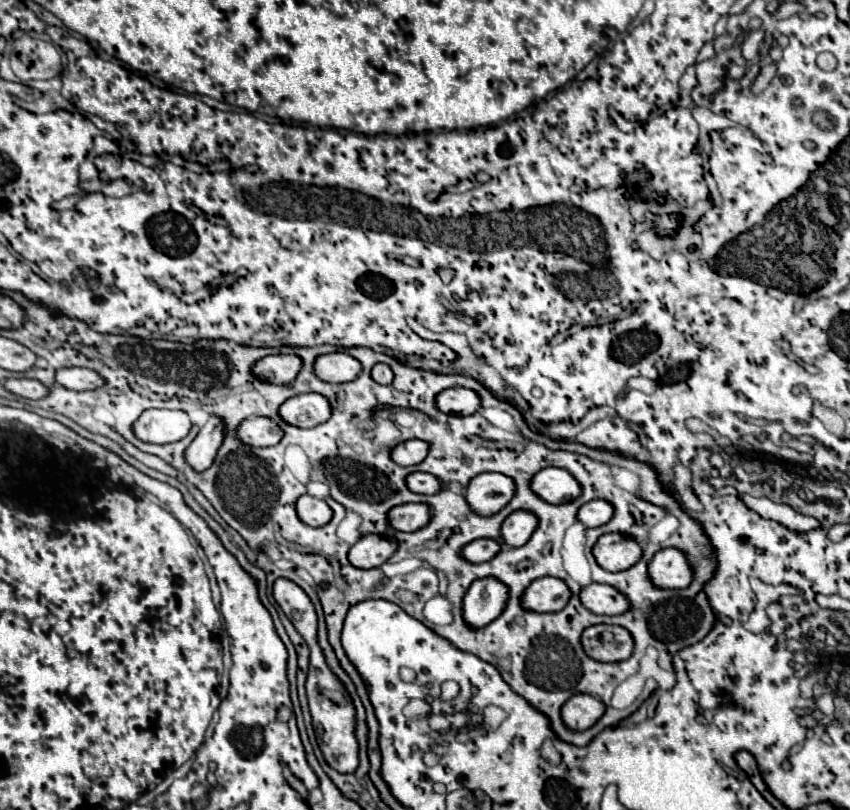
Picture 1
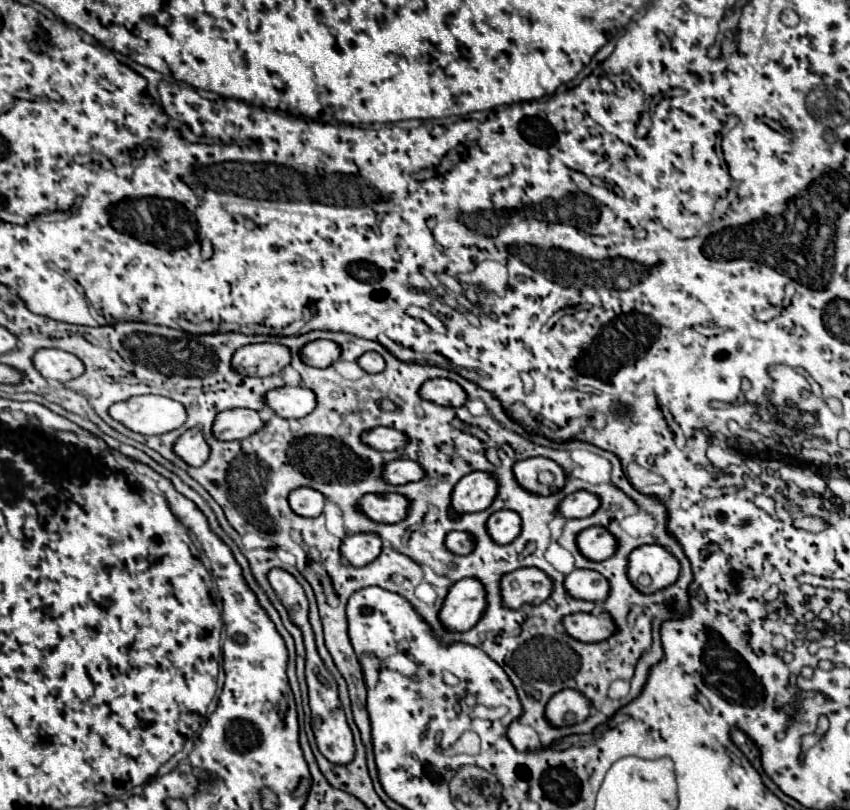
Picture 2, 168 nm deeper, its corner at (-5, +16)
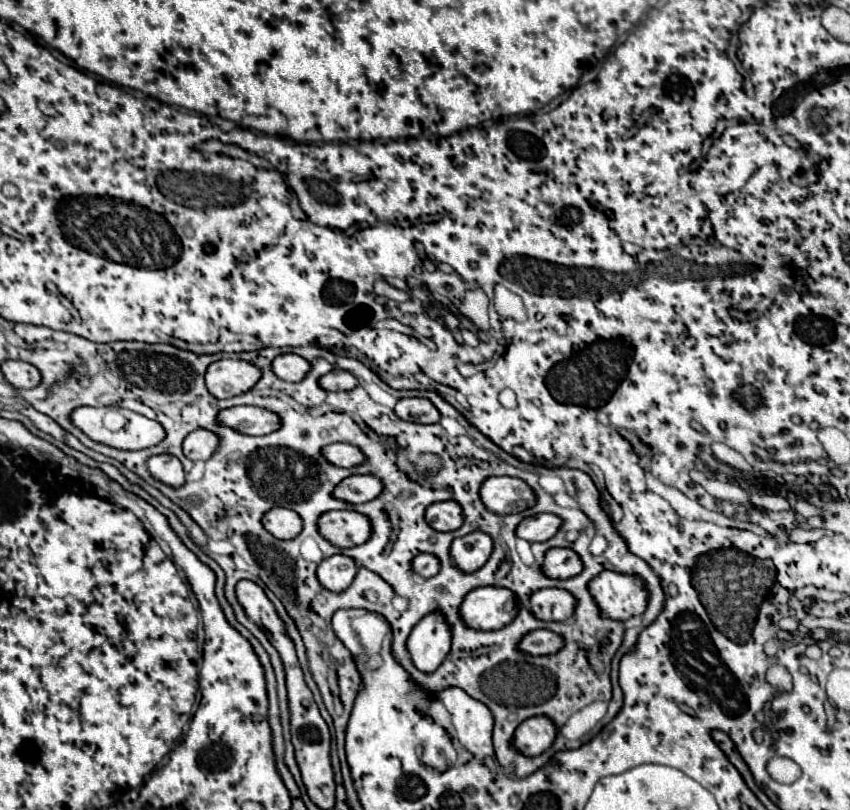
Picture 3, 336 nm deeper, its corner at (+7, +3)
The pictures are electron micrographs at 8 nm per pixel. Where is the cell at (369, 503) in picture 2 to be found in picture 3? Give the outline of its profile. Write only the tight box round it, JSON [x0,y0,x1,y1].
[319,511,371,547]

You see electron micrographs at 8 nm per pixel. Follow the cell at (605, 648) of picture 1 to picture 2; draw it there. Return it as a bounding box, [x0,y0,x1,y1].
[563,612,615,642]

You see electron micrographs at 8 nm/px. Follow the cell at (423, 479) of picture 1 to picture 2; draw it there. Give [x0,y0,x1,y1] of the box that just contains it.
[381,460,425,486]

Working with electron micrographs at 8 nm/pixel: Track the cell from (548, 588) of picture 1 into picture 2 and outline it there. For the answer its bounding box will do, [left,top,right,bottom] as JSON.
[501,568,551,608]

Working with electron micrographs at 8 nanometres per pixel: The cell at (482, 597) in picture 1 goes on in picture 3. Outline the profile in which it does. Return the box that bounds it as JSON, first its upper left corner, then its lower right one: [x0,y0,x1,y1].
[407,613,451,671]

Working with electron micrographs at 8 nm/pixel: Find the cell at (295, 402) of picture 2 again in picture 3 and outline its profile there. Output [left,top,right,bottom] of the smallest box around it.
[219,405,281,435]

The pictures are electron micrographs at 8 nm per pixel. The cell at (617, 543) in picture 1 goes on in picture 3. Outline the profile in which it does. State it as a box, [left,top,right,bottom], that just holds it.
[543,547,583,579]

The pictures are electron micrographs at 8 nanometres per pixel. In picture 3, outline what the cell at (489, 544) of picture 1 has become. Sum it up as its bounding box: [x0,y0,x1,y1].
[413,553,439,577]

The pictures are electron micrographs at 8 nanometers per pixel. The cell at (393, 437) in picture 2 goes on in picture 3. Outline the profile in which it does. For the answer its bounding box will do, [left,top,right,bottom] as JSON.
[323,443,367,467]

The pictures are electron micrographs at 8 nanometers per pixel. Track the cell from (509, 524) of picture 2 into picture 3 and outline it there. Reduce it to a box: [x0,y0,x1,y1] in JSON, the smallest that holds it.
[451,531,493,571]

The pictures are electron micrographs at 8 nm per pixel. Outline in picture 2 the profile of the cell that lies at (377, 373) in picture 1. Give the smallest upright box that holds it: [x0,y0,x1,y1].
[357,352,385,374]

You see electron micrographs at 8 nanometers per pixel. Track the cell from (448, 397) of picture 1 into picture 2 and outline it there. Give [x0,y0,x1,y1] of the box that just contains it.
[419,378,467,406]

